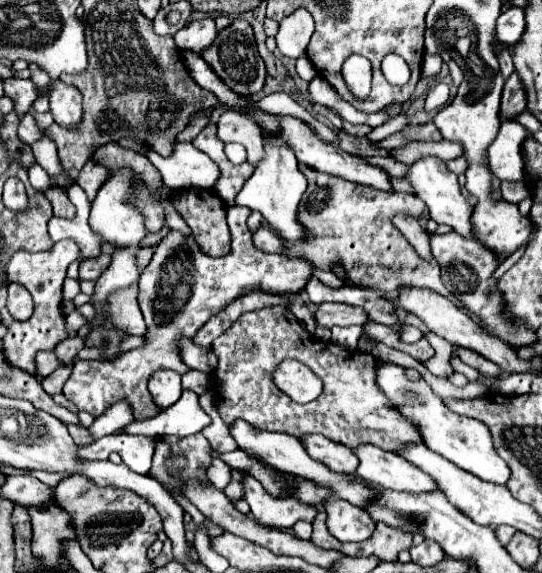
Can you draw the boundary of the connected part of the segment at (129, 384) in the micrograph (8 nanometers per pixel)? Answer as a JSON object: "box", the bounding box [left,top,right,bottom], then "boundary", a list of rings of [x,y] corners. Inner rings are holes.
{"box":[63,207,313,421],"boundary":[[[227,207],[227,225],[231,231],[231,251],[225,257],[211,257],[205,255],[199,247],[199,243],[191,237],[191,235],[183,235],[179,231],[169,231],[167,237],[163,237],[157,245],[155,245],[155,253],[151,263],[143,269],[141,275],[141,285],[139,285],[139,307],[141,313],[145,317],[147,323],[147,345],[139,347],[139,349],[131,349],[129,353],[121,355],[117,361],[109,363],[109,361],[81,361],[77,359],[73,363],[73,371],[69,375],[69,379],[63,385],[63,395],[79,409],[79,411],[87,411],[93,417],[105,413],[111,405],[115,405],[117,401],[127,401],[131,405],[133,417],[135,421],[143,421],[149,417],[155,417],[159,411],[162,411],[153,402],[152,396],[147,391],[147,379],[151,377],[153,371],[161,369],[161,367],[169,367],[175,369],[179,373],[189,371],[187,365],[181,363],[179,357],[179,349],[177,349],[177,341],[181,335],[185,337],[193,337],[197,333],[197,329],[213,315],[217,315],[219,311],[223,311],[227,305],[231,305],[235,299],[243,297],[249,291],[267,291],[267,293],[289,293],[289,291],[303,291],[307,279],[313,273],[311,263],[301,261],[301,259],[289,259],[283,255],[269,255],[259,251],[253,241],[251,241],[251,233],[247,226],[247,219],[251,215],[249,207]]]}

